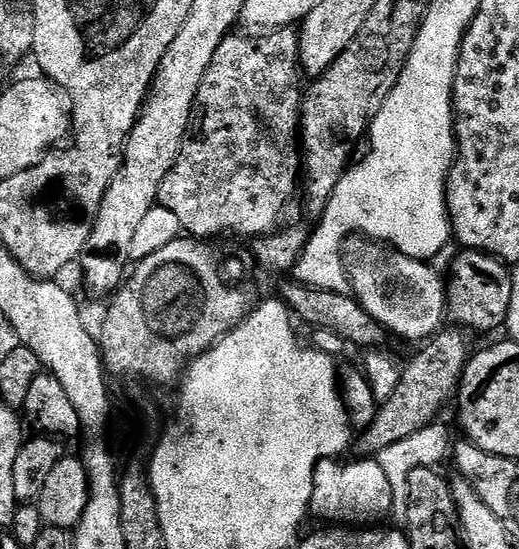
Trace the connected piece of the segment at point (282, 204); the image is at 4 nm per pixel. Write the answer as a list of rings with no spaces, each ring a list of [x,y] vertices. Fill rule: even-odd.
[[[279,27],[268,33],[231,33],[215,49],[215,57],[211,57],[211,65],[207,65],[207,73],[203,73],[203,81],[199,85],[199,93],[195,97],[195,105],[191,109],[191,117],[187,125],[185,140],[181,146],[175,165],[169,168],[167,177],[163,177],[163,185],[159,185],[157,201],[163,209],[171,209],[175,217],[179,217],[182,232],[196,237],[201,241],[212,240],[212,235],[225,235],[230,231],[233,235],[272,235],[282,226],[281,218],[293,199],[293,194],[299,191],[299,172],[303,163],[299,158],[299,124],[301,121],[301,101],[303,98],[303,72],[299,66],[300,34],[293,27]]]

